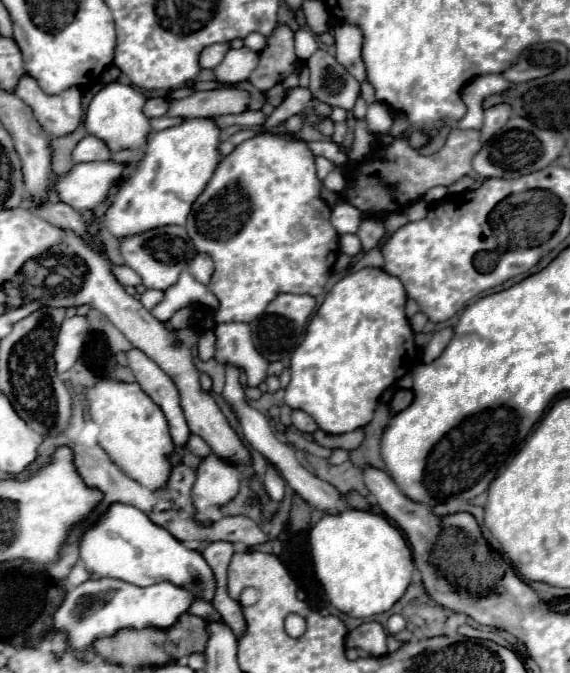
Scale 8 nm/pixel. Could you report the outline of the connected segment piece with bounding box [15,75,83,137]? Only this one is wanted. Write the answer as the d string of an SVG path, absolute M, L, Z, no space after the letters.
M25 75L19 81L15 95L31 107L39 125L53 137L73 133L81 123L83 107L81 91L77 87L71 87L59 95L47 95L33 77Z

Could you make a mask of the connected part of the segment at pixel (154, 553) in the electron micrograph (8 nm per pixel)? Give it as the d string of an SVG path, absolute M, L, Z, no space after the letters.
M111 505L109 511L99 517L97 525L85 531L79 549L81 563L93 573L93 579L115 577L139 587L147 587L159 581L171 581L173 585L191 591L195 599L209 603L213 601L217 591L215 573L207 565L203 555L187 549L171 533L151 523L151 519L143 511L131 505Z

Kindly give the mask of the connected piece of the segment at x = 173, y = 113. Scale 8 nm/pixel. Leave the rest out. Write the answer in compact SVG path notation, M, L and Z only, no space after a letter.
M215 89L215 91L199 91L187 99L175 101L167 115L169 117L209 117L209 115L229 115L243 113L249 103L249 93L241 89Z

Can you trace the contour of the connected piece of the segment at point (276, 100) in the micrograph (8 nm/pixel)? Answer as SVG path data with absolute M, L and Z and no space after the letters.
M278 83L266 93L267 102L276 108L282 103L285 93L286 90L283 83Z

